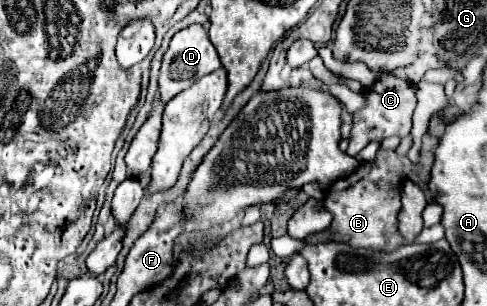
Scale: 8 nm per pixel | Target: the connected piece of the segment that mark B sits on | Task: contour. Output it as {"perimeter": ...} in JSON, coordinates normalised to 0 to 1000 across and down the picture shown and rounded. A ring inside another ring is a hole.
{"perimeter":[[[776,490],[772,516],[760,529],[743,529],[739,549],[710,582],[686,595],[674,614],[665,667],[682,693],[686,725],[678,745],[628,771],[624,797],[653,797],[653,791],[706,791],[731,810],[764,810],[780,824],[817,817],[825,804],[825,771],[817,758],[817,693],[821,693],[821,601],[834,575],[846,595],[867,595],[879,614],[879,542],[891,529],[891,503],[871,497],[862,536],[846,536],[834,510],[813,503],[809,490]]]}

